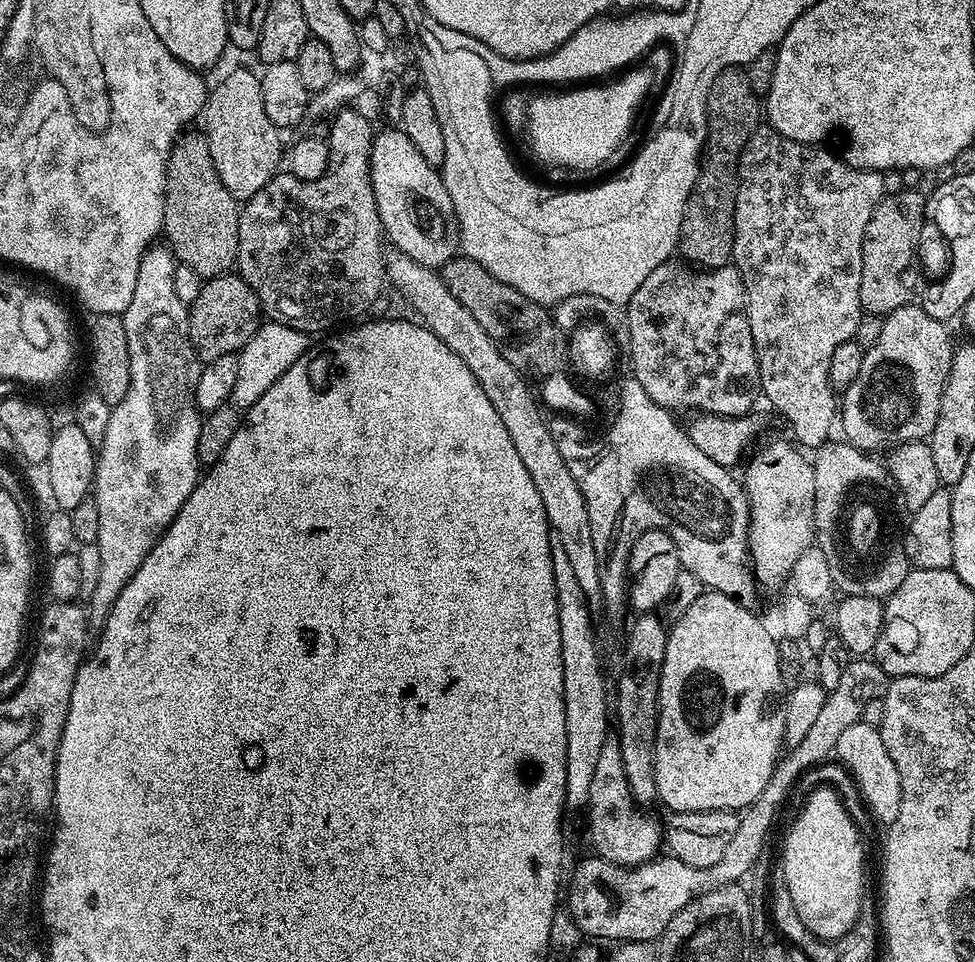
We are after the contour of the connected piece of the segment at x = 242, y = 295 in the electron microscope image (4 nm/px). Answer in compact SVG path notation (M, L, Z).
M225 274L205 279L200 286L198 298L188 310L188 337L201 361L222 358L222 354L239 353L250 342L262 323L260 299L250 290L239 274Z

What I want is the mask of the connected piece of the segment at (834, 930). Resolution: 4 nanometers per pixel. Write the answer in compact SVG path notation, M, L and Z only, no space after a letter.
M814 787L807 793L806 798L808 798L808 801L805 802L804 809L797 814L796 821L789 826L788 837L784 840L784 865L782 865L782 871L784 873L786 886L790 890L790 898L794 902L794 910L798 910L798 918L802 918L802 922L807 926L809 933L811 933L815 939L816 936L820 939L817 941L831 942L846 935L854 926L854 922L857 918L862 915L863 908L860 908L864 904L864 844L860 841L862 832L861 829L857 827L855 821L852 820L851 815L847 812L847 808L844 805L844 801L840 799L839 793L833 787Z

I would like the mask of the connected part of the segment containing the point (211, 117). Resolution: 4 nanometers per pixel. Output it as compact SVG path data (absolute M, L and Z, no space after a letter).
M248 66L233 67L228 73L217 82L209 91L208 101L204 103L202 113L203 131L208 138L210 146L210 158L214 158L214 170L218 170L218 178L222 178L222 186L230 190L230 194L237 200L243 202L258 194L270 182L272 177L277 175L282 168L282 148L280 152L281 129L276 127L270 118L266 118L266 106L262 102L262 86L260 76L252 73L253 69Z

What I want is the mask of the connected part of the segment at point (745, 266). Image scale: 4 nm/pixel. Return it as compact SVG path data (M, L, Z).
M761 126L754 130L754 134L746 142L740 155L738 174L738 190L736 191L736 205L734 206L734 246L732 247L731 263L740 271L744 283L744 297L746 298L746 314L750 322L750 334L754 338L754 350L758 358L760 371L759 391L762 396L772 403L772 408L792 427L791 435L797 445L808 450L815 450L825 444L833 435L832 424L838 420L838 396L830 382L830 358L834 350L842 342L853 339L858 330L858 322L862 315L860 306L860 283L862 282L862 238L866 234L866 222L870 222L870 214L878 206L878 202L885 196L885 177L875 170L854 168L839 155L827 152L827 147L814 144L794 142L773 128Z

